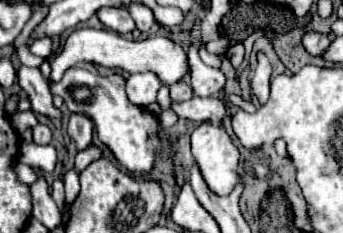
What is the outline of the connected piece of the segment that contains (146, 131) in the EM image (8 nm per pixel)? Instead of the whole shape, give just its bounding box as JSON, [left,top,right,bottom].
[50,67,166,179]

